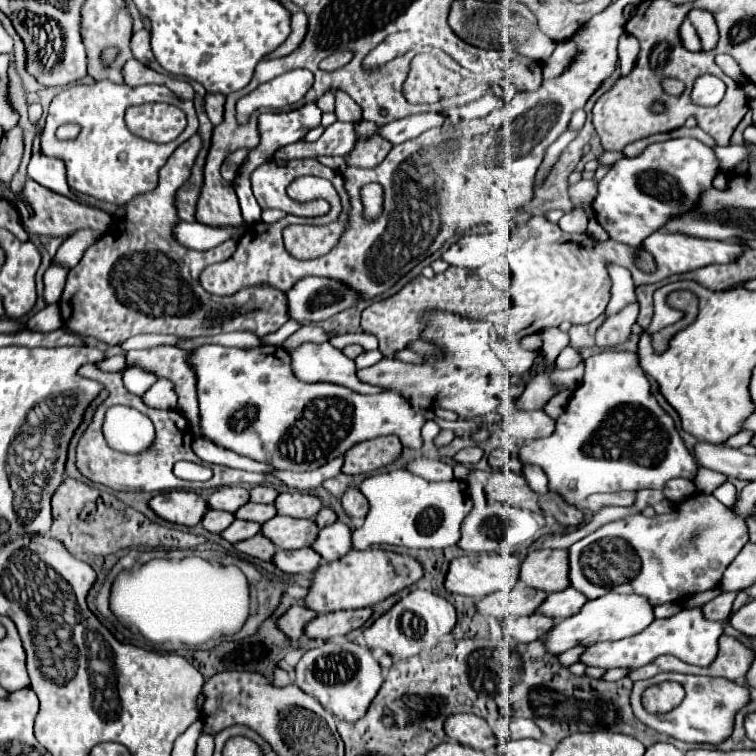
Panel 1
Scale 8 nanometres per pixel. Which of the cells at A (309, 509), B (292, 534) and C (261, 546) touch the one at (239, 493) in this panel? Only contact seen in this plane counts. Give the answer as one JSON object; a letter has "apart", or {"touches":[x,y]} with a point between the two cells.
{"A":"apart","B":"apart","C":"apart"}

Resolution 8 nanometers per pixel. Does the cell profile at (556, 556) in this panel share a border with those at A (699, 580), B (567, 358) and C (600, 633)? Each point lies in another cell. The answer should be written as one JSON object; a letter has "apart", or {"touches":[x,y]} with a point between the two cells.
{"A":{"touches":[568,567]},"B":"apart","C":"apart"}

